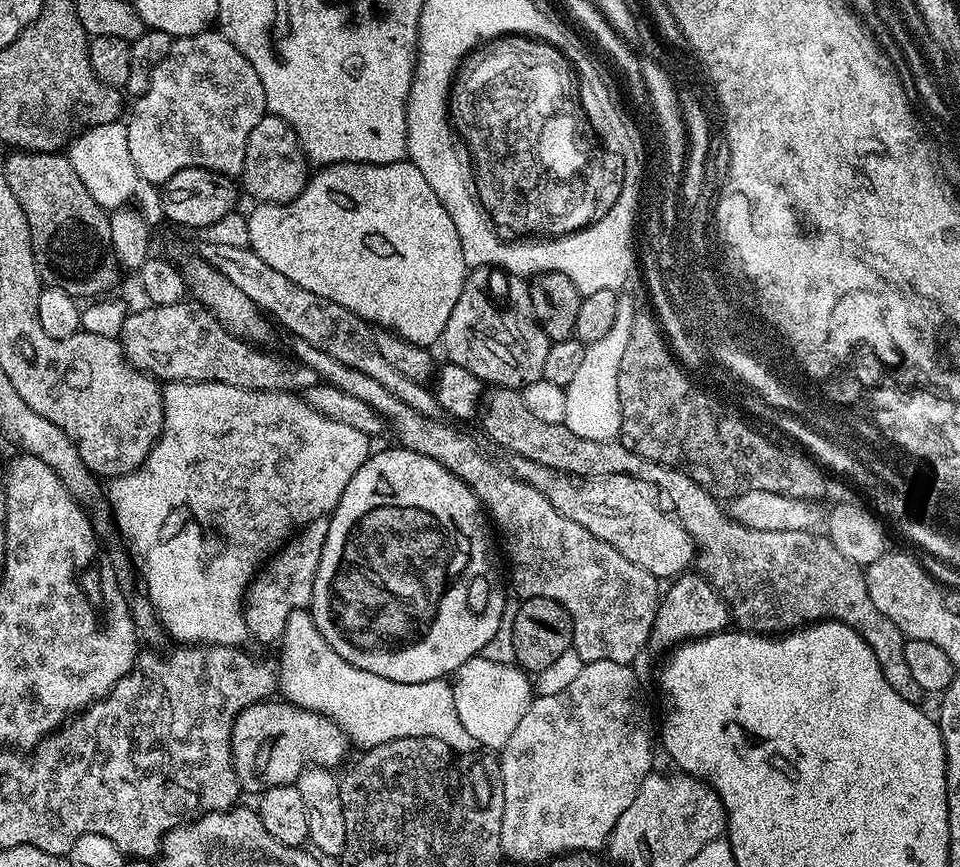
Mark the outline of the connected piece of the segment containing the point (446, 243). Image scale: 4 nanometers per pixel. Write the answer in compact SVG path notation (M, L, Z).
M405 158L393 164L325 164L319 170L313 171L308 177L308 185L294 198L285 204L257 203L252 213L247 213L248 222L248 247L266 266L274 266L278 274L290 278L290 282L298 282L302 290L310 290L310 294L318 294L318 298L330 298L330 302L338 302L338 306L346 306L354 314L361 316L373 326L396 332L404 340L421 346L432 346L439 341L446 330L446 321L450 318L458 294L462 294L462 286L469 274L466 258L462 258L462 242L458 242L458 230L454 230L454 218L446 214L446 206L438 202L438 194L430 190L430 182L426 182L422 170L414 166L412 161Z

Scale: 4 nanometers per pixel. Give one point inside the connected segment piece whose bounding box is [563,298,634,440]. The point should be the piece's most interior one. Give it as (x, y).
(592, 409)

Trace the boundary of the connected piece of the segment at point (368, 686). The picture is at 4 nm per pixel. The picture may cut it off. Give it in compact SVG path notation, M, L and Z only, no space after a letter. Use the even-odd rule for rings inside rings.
M308 610L295 612L286 618L279 648L279 695L289 704L328 716L360 750L394 738L429 736L442 738L442 742L456 752L477 751L476 740L470 738L466 726L462 726L462 718L458 718L458 710L454 710L454 694L447 679L407 684L370 674L346 662L346 658L342 658L342 654L338 654L326 638L322 638Z

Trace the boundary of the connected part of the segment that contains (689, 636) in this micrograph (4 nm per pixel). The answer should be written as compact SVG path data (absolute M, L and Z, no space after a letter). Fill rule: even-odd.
M689 570L675 577L663 589L647 647L663 653L665 649L677 642L698 640L702 636L713 636L725 631L729 624L730 609L727 602L719 596L714 590L714 586L710 586L710 582L705 580L699 572Z

